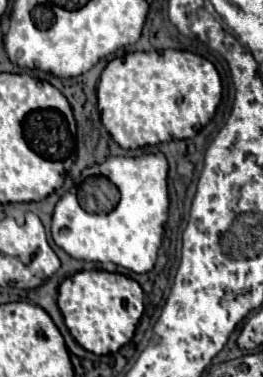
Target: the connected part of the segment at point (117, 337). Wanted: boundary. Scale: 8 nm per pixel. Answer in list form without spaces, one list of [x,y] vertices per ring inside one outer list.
[[[79,271],[67,277],[59,287],[57,303],[75,341],[95,355],[115,353],[131,341],[135,325],[145,309],[139,283],[121,273],[107,271]]]

